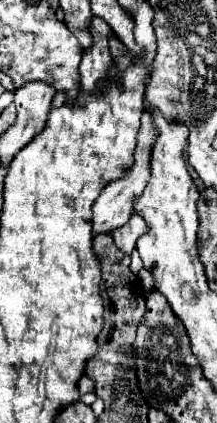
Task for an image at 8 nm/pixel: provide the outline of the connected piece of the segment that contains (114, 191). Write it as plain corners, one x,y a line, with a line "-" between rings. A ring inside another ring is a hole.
150,111
142,113
142,127
138,131
138,147
134,151
134,165
130,169
130,175
126,179
118,179
114,183
110,183
108,187
104,187
102,195
98,197
98,201
94,203
92,211
94,211
94,217
92,217
92,227
94,227
94,233
108,233
110,229
116,229
118,225
126,223
130,219
130,215
134,213
134,201
136,197
140,197
144,193
144,187
150,179
150,153
154,149
154,141
158,137
158,129
150,117

